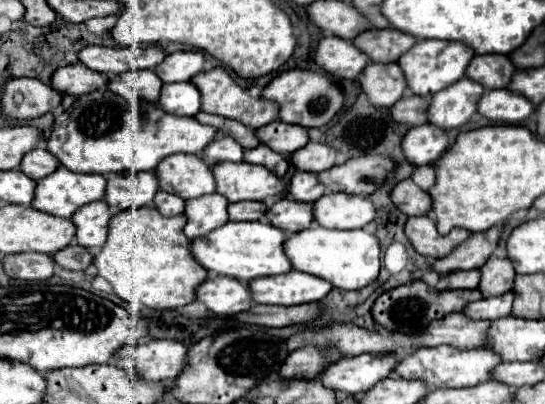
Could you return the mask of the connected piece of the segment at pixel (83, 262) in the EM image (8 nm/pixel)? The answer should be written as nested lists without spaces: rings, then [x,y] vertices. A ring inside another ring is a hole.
[[[69,244],[67,248],[55,252],[53,260],[57,266],[65,268],[65,270],[85,270],[91,264],[91,254],[87,248],[79,246],[79,244]]]

